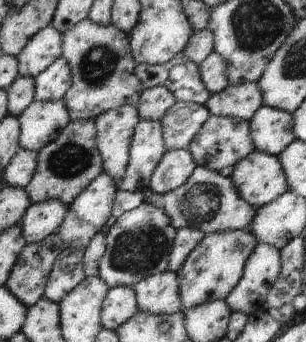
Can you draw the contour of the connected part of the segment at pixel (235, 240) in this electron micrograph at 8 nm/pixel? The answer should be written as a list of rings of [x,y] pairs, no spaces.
[[[250,228],[205,235],[196,248],[188,254],[186,262],[177,272],[183,309],[208,301],[225,299],[240,282],[246,261],[255,249],[256,243],[258,240]]]

